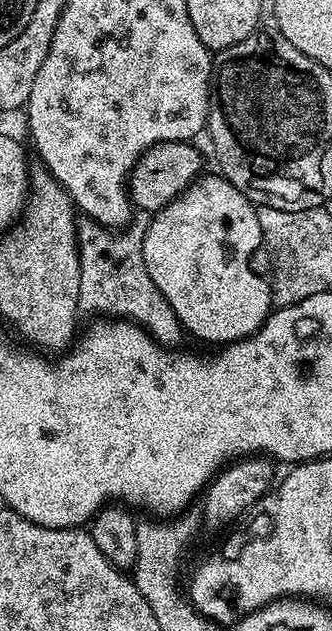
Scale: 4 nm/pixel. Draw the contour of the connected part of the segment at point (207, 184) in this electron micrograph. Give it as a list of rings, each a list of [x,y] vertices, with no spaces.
[[[214,173],[215,175],[208,174],[200,176],[190,185],[186,193],[180,195],[174,202],[169,202],[163,210],[157,211],[151,217],[154,219],[151,220],[150,227],[146,230],[146,235],[144,233],[141,235],[140,241],[142,243],[142,255],[144,256],[144,268],[148,268],[148,276],[152,276],[152,284],[156,284],[156,288],[160,288],[160,292],[168,300],[172,312],[176,312],[178,323],[181,324],[183,331],[187,335],[195,334],[202,342],[229,344],[238,342],[242,338],[247,338],[249,334],[256,333],[264,324],[264,320],[268,317],[272,309],[270,283],[252,265],[254,253],[258,251],[258,247],[262,244],[262,233],[260,232],[260,222],[255,203],[250,203],[246,199],[249,197],[243,191],[237,190],[228,179],[219,176],[217,173]]]

